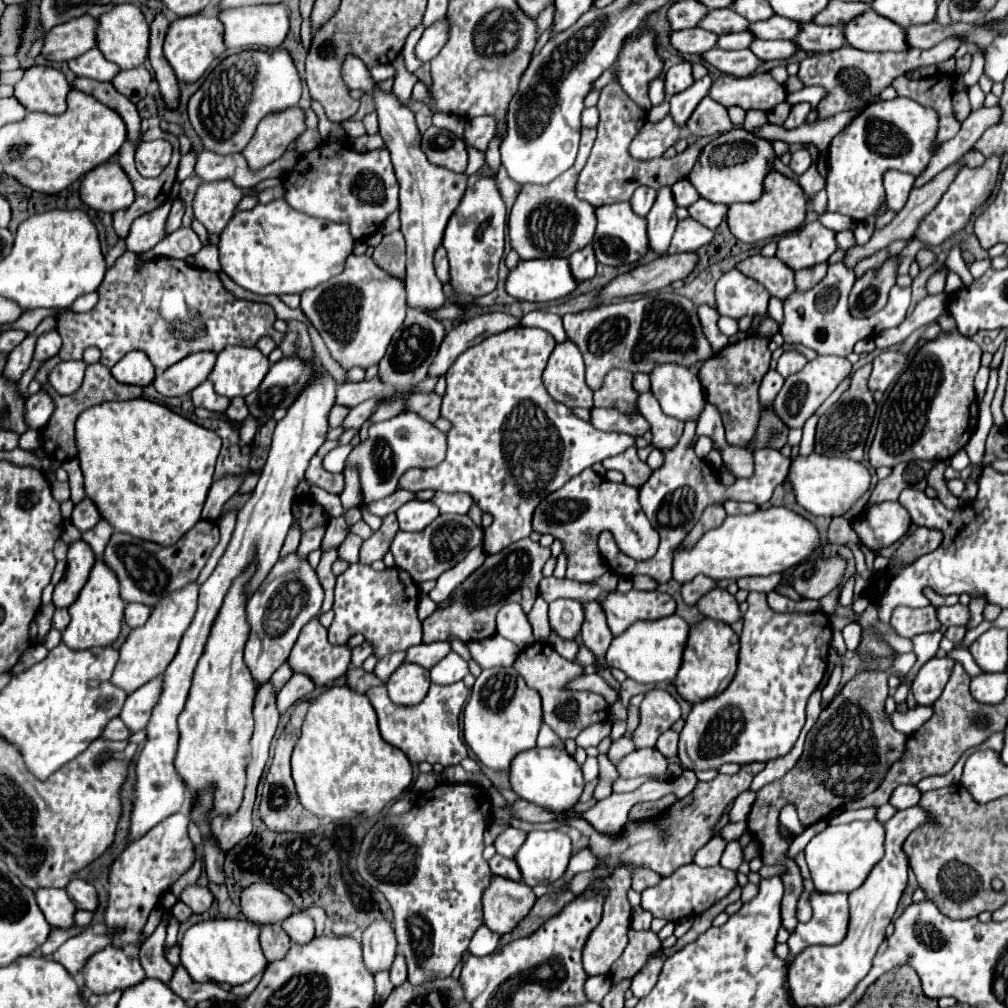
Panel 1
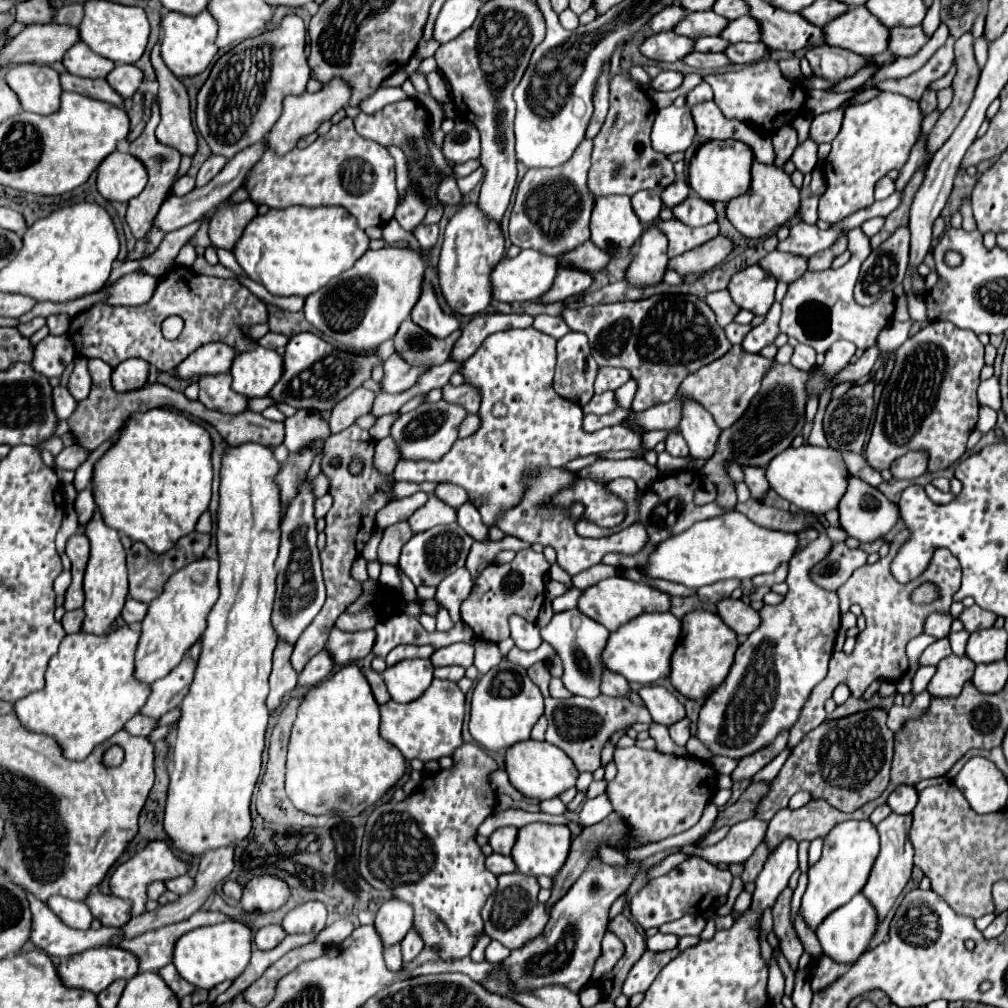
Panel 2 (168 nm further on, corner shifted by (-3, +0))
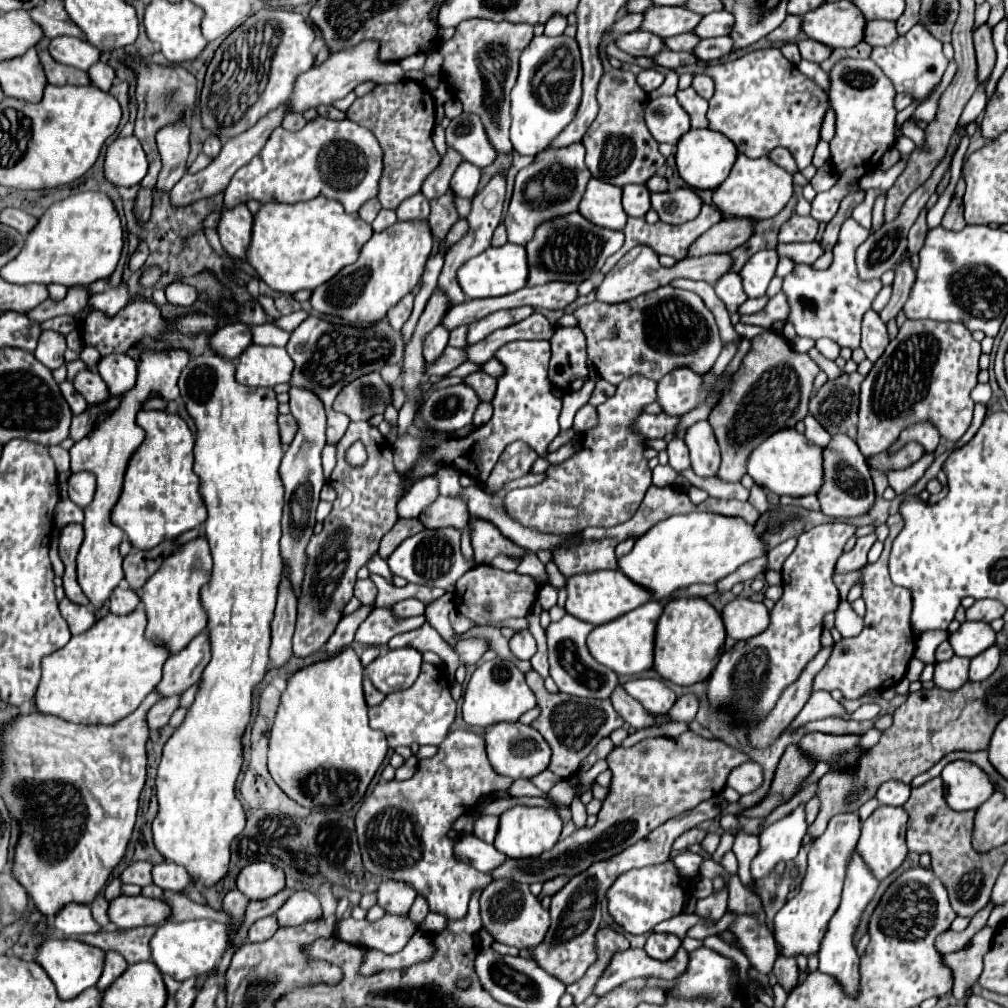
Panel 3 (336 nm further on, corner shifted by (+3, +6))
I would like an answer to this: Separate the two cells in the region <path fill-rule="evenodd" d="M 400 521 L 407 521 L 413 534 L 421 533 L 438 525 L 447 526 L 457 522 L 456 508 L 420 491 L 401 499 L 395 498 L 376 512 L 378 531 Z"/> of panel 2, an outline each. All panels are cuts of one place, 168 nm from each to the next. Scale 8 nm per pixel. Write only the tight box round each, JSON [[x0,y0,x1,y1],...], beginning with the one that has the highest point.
[[375,491,429,531],[407,495,457,534]]

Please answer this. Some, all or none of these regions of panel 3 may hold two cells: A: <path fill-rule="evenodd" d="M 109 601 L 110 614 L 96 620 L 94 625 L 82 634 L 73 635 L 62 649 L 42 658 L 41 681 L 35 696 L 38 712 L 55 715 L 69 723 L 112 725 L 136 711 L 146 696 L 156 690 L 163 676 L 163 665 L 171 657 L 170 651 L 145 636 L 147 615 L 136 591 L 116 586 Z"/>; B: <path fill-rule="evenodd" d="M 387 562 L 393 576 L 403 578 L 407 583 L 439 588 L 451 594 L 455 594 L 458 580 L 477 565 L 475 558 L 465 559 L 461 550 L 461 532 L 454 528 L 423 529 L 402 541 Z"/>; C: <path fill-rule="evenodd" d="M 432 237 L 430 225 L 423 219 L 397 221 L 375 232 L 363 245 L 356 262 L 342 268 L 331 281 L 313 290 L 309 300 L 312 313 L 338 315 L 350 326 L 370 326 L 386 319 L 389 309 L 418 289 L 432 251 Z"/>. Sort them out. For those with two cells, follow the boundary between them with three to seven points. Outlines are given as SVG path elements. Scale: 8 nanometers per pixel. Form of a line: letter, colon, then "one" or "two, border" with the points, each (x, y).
A: two, border (140, 604), (127, 614), (110, 613)
B: one
C: one

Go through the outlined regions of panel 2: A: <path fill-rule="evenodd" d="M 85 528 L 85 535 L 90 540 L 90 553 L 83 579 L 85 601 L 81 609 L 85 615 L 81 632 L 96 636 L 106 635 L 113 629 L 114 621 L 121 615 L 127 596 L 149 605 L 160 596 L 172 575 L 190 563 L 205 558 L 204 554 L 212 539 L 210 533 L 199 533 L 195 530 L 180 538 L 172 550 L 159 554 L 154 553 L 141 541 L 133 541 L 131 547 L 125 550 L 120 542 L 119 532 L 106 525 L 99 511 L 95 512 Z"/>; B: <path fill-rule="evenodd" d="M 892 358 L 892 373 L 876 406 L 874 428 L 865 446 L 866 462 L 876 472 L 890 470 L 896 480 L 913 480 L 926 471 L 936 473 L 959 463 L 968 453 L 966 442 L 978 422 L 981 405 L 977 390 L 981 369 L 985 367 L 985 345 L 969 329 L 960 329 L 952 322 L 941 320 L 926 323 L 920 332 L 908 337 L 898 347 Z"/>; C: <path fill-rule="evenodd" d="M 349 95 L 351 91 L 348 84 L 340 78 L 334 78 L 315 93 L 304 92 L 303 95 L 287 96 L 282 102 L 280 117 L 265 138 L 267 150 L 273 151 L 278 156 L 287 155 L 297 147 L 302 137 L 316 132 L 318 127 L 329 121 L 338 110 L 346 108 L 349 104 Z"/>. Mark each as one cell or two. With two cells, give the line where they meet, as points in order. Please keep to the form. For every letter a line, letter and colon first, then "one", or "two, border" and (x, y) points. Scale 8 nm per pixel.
A: two, border (125, 550), (124, 562), (126, 565), (129, 595)
B: two, border (889, 469), (890, 465), (903, 454), (912, 450), (921, 450), (926, 455), (927, 470)
C: one

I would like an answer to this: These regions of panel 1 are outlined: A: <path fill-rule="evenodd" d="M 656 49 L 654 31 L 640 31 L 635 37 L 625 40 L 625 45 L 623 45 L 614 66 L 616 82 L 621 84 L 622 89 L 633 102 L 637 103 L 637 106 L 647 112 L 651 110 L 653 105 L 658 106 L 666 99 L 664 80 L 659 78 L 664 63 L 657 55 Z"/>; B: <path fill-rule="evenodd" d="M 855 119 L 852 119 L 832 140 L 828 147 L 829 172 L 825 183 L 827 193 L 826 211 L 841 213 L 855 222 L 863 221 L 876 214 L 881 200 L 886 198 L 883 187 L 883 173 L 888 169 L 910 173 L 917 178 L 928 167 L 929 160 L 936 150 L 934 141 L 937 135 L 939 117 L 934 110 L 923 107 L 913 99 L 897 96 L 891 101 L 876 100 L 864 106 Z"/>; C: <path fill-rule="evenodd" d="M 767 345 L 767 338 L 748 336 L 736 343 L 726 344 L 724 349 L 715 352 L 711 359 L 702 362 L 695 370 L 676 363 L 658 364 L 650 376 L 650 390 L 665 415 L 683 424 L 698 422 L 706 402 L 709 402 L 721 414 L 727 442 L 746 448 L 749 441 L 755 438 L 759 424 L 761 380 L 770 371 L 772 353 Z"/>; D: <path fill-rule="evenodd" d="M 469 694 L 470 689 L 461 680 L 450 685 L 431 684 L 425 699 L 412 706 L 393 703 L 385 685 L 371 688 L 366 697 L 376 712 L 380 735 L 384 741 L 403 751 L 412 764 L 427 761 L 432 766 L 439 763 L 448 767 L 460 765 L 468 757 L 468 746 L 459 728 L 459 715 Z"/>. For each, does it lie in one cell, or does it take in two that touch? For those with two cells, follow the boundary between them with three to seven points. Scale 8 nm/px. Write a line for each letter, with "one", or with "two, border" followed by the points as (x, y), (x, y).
A: two, border (658, 78), (653, 78), (648, 83), (647, 93), (652, 105)
B: one
C: two, border (695, 370), (702, 395), (706, 401)
D: one

